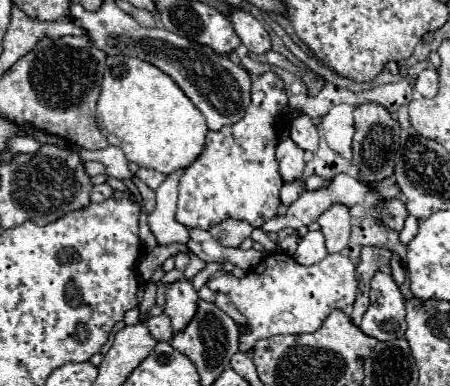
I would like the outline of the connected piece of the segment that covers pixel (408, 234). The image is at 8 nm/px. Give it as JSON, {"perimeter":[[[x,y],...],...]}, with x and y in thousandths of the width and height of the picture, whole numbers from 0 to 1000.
{"perimeter":[[[907,557],[902,583],[898,583],[898,593],[889,598],[889,630],[907,635],[907,630],[911,630],[911,624],[924,614],[924,604],[929,604],[929,573],[924,573],[924,562]]]}

